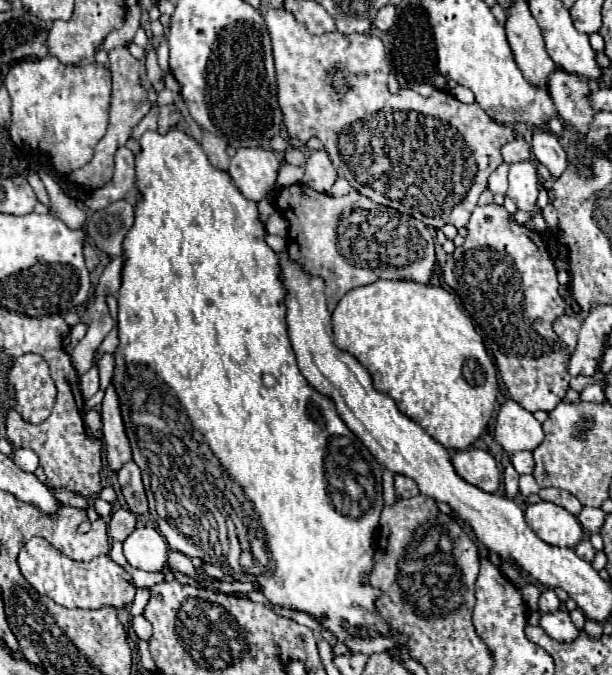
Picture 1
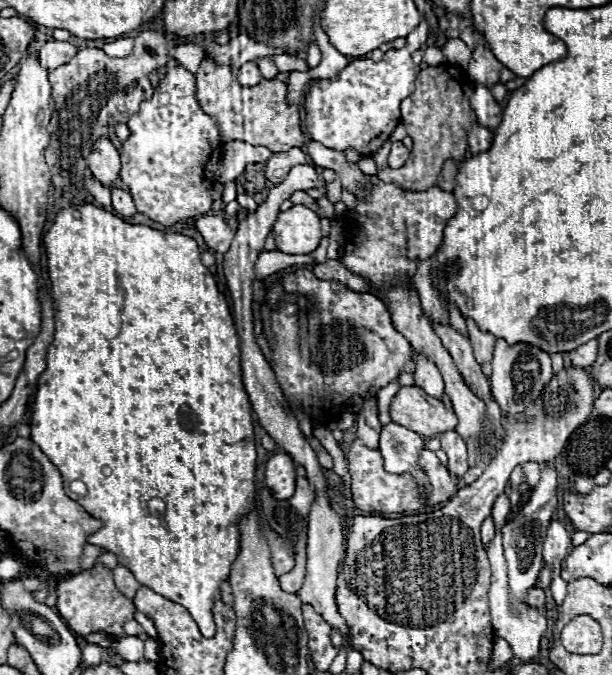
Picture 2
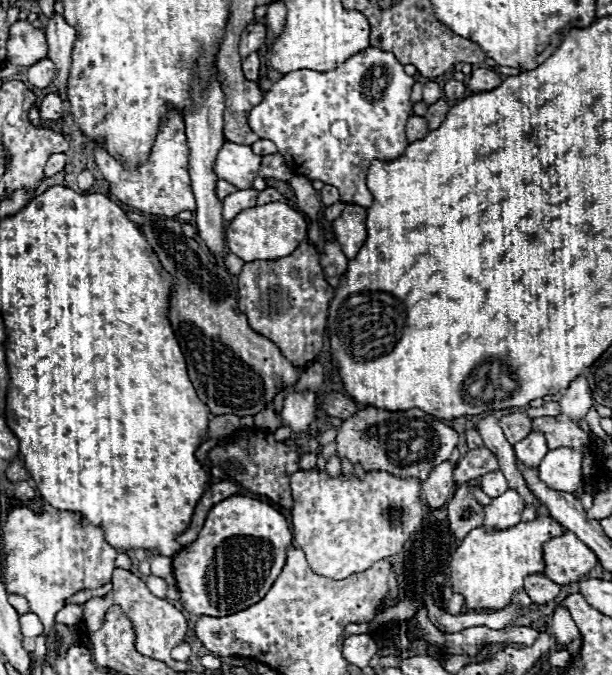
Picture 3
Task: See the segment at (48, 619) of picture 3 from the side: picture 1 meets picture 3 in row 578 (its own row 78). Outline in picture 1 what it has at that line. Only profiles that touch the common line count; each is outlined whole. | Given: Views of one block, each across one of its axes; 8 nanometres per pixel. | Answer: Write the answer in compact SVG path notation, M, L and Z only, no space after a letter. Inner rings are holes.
M56 56L16 62L4 76L12 98L10 136L14 144L28 144L52 156L58 174L82 168L94 152L94 144L106 134L110 108L110 72L104 66L68 66Z

